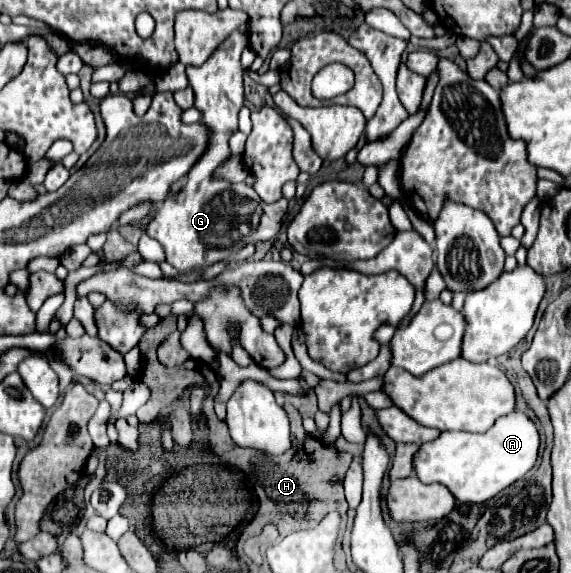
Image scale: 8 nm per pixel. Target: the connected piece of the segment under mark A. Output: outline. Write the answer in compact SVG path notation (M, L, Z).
M514 411L500 417L486 433L444 431L438 439L424 443L414 457L414 471L422 483L442 483L452 489L460 503L484 503L522 479L536 465L538 449L538 427L526 413Z

